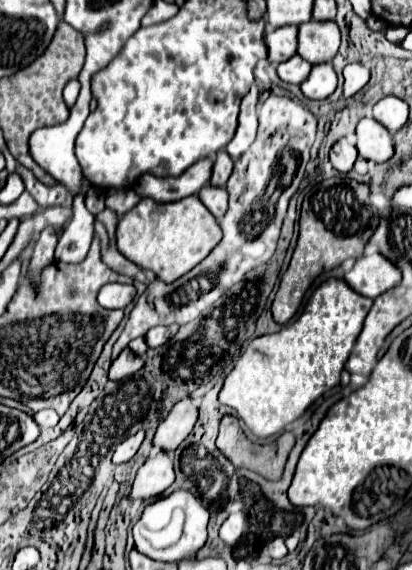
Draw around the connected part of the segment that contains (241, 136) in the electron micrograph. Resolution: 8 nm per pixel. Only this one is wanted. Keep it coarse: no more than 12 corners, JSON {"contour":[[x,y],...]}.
{"contour":[[257,86],[241,100],[237,132],[225,148],[237,160],[255,140]]}

